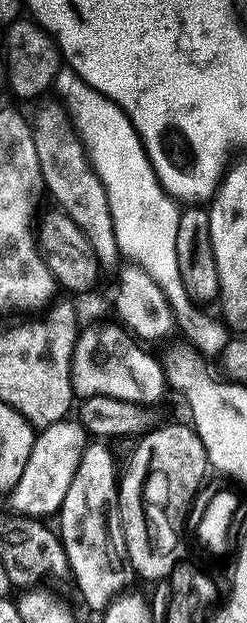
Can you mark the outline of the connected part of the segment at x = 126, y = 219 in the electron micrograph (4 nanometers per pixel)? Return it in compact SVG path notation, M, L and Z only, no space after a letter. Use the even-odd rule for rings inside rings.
M62 72L60 83L60 98L72 117L94 171L106 188L116 248L149 273L155 283L169 281L169 289L177 287L179 259L175 255L175 231L179 227L181 209L178 202L161 188L161 180L145 154L141 136L118 105L95 91L95 87L87 84L77 73Z

